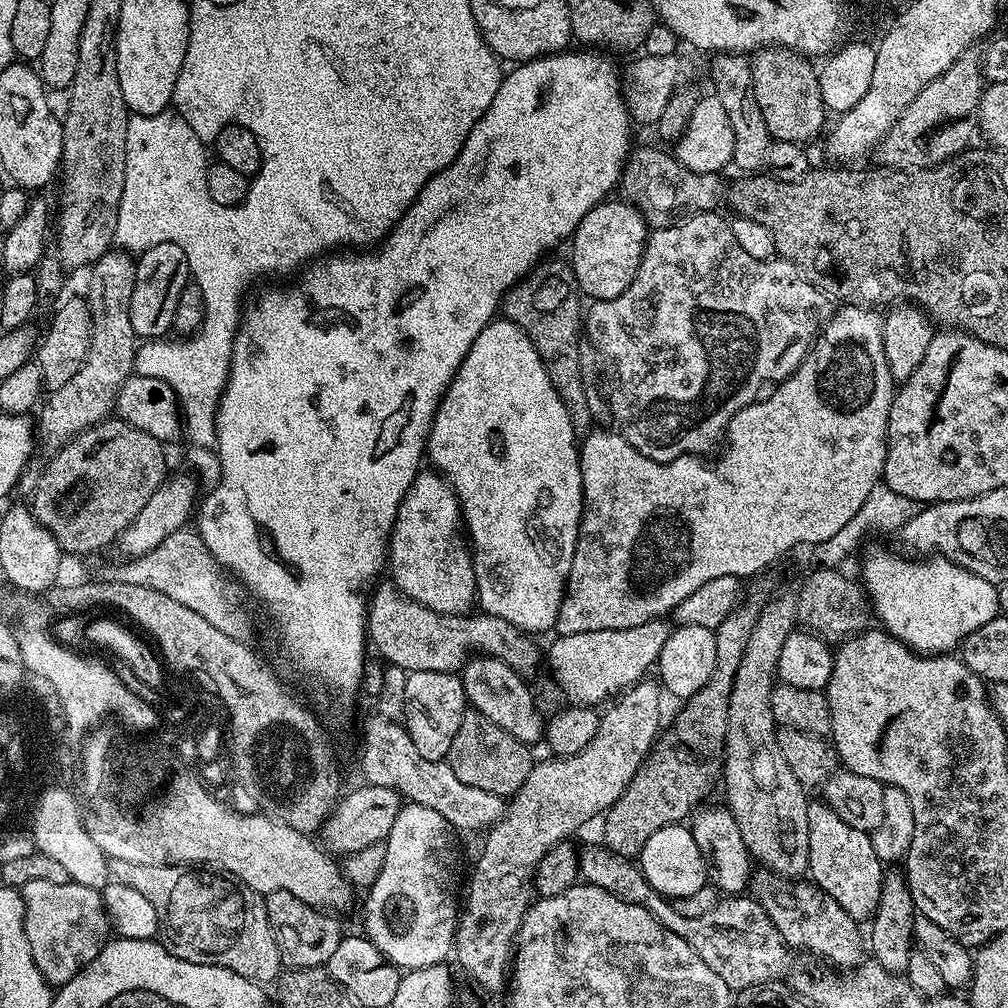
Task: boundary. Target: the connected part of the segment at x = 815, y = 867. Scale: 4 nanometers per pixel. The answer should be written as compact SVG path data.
M826 802L809 803L809 864L811 883L822 889L850 918L857 922L871 921L880 905L880 885L884 883L885 865L874 854L872 837L854 826L846 826L842 818Z

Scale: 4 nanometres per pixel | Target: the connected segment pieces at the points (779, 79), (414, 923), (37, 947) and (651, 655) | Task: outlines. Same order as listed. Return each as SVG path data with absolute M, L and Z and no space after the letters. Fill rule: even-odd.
M773 46L759 49L751 61L754 98L758 98L758 106L762 109L773 141L782 140L804 146L808 144L807 140L825 131L826 109L822 102L820 77L809 57L795 48Z
M411 802L401 803L398 818L394 818L394 826L390 826L386 846L386 863L382 866L382 874L367 889L364 900L363 935L367 936L391 964L401 970L425 968L445 963L453 955L456 943L456 922L458 919L458 896L456 900L456 863L460 856L456 853L456 836L452 825L438 814L438 810L430 810L430 806L422 806Z
M48 881L28 882L20 888L24 899L24 929L26 942L30 942L30 954L34 954L34 966L50 986L59 986L70 982L104 949L110 940L110 927L107 911L104 908L104 897L101 889L82 886L81 884L63 884Z
M661 618L626 630L586 630L582 634L557 635L556 641L546 648L546 664L548 660L553 682L572 706L600 706L619 697L621 692L645 679L651 668L653 671L662 646L666 646L666 638L672 633L673 625L668 622Z

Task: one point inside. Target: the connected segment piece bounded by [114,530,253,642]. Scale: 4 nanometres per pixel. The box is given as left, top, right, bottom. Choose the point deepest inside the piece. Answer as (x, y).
(182, 567)

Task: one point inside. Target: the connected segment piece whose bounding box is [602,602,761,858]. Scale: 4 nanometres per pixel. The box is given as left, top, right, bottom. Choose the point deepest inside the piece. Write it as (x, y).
(664, 792)

